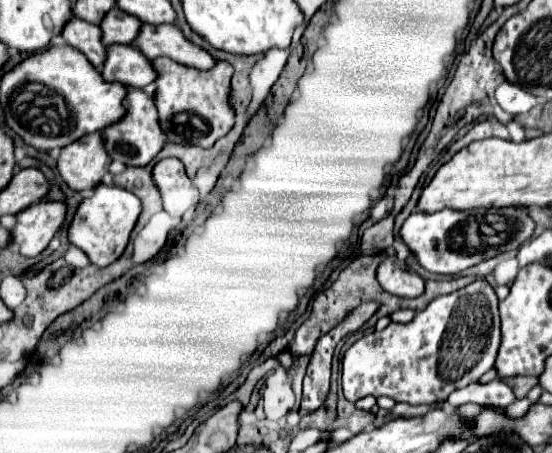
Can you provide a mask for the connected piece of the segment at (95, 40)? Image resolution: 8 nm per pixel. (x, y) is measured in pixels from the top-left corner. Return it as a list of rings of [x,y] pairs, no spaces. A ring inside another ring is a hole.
[[[73,16],[73,18],[67,22],[61,38],[63,38],[69,46],[73,46],[73,48],[77,48],[79,52],[83,52],[83,54],[87,56],[87,60],[89,60],[97,70],[103,68],[103,62],[105,62],[105,58],[107,58],[107,48],[105,48],[105,44],[101,42],[101,28],[99,28],[99,26],[89,24],[89,22]]]

